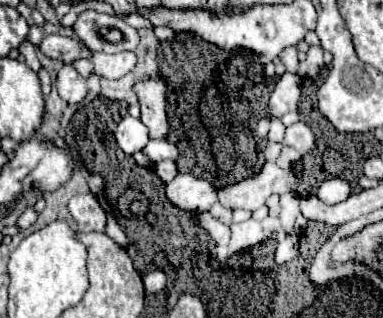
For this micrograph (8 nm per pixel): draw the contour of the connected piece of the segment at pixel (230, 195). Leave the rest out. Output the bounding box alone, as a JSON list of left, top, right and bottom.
[219,162,295,210]

